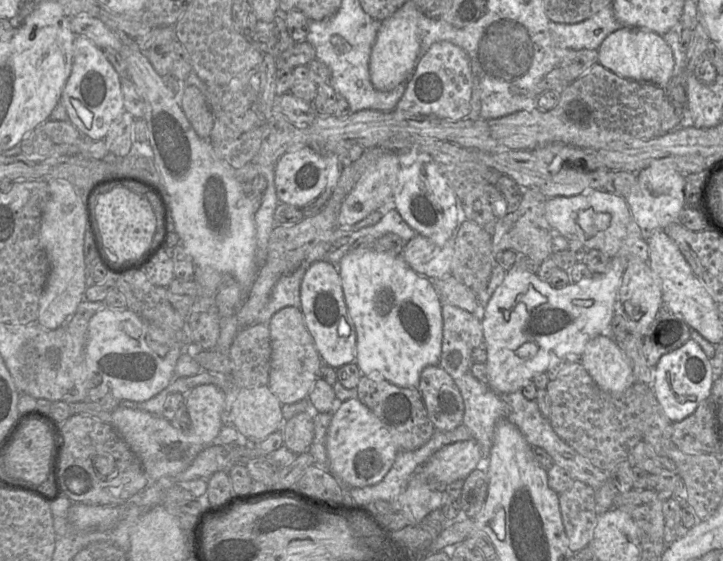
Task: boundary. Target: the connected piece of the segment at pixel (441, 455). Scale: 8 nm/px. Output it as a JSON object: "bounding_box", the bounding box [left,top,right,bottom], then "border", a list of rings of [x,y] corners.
{"bounding_box":[417,439,481,490],"border":[[[475,439],[453,442],[437,450],[420,466],[417,473],[442,490],[457,480],[464,480],[481,460],[481,450]]]}

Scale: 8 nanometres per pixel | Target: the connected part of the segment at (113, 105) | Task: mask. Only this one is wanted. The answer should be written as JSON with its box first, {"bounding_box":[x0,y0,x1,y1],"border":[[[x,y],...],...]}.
{"bounding_box":[61,36,125,140],"border":[[[76,36],[73,42],[73,59],[70,75],[61,95],[68,121],[85,138],[104,140],[113,123],[125,112],[121,77],[105,56],[105,52],[84,36]]]}

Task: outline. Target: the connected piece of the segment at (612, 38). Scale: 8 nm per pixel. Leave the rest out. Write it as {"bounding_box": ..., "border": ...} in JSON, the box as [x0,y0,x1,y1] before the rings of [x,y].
{"bounding_box":[598,26,674,88],"border":[[[622,26],[609,34],[598,48],[598,63],[613,73],[666,88],[674,79],[674,57],[662,35]]]}

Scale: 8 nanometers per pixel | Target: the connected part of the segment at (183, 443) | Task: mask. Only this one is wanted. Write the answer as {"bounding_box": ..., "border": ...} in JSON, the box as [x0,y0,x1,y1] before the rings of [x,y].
{"bounding_box":[111,384,226,482],"border":[[[201,384],[185,394],[184,403],[191,419],[188,431],[181,431],[161,415],[132,409],[121,404],[112,412],[111,425],[141,462],[151,482],[172,477],[185,470],[203,449],[213,444],[223,426],[221,415],[226,395],[214,384]]]}

